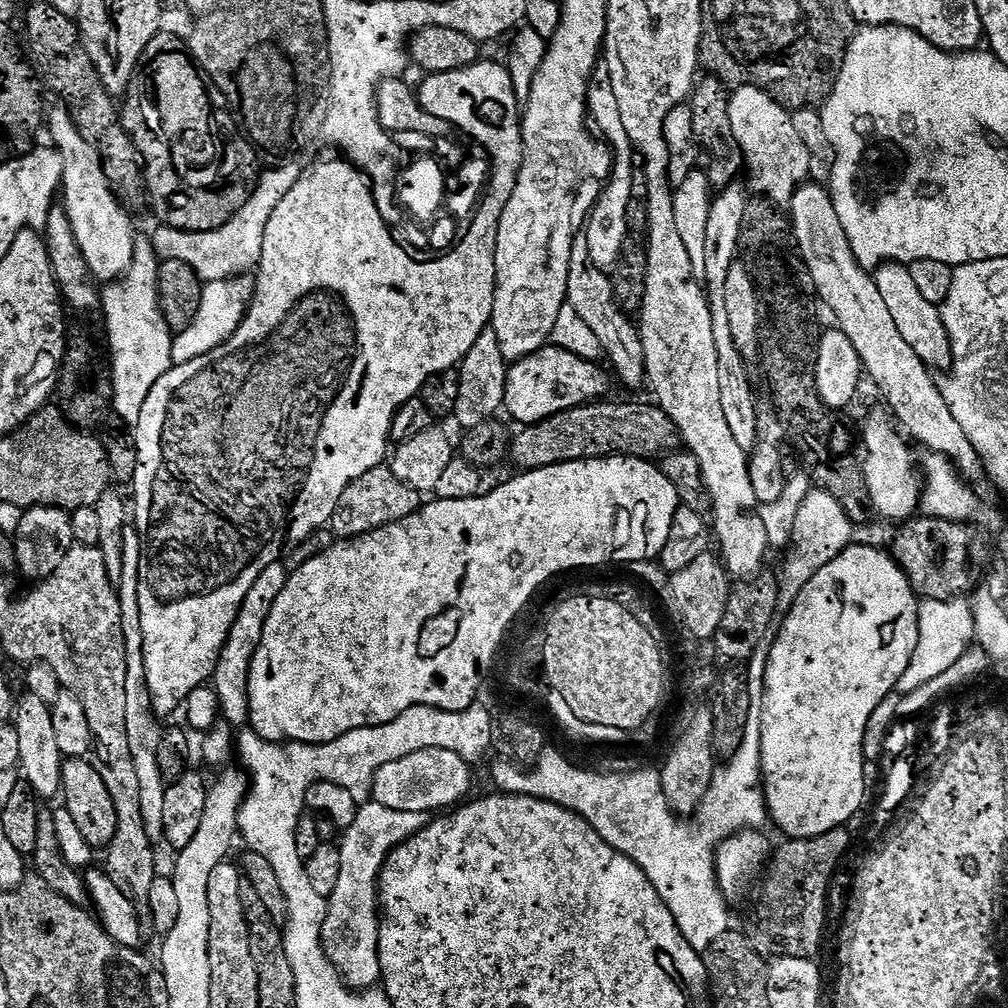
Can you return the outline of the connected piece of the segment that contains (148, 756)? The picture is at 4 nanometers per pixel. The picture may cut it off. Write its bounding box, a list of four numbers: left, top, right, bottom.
[114,526,166,842]

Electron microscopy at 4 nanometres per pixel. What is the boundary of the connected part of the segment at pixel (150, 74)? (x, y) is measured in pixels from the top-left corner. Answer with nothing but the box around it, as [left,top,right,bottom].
[122,40,262,232]

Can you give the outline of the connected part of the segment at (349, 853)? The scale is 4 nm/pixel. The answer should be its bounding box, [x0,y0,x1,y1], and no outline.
[320,802,429,990]

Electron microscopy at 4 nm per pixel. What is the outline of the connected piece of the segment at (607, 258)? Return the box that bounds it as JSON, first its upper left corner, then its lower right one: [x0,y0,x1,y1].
[582,62,634,270]

